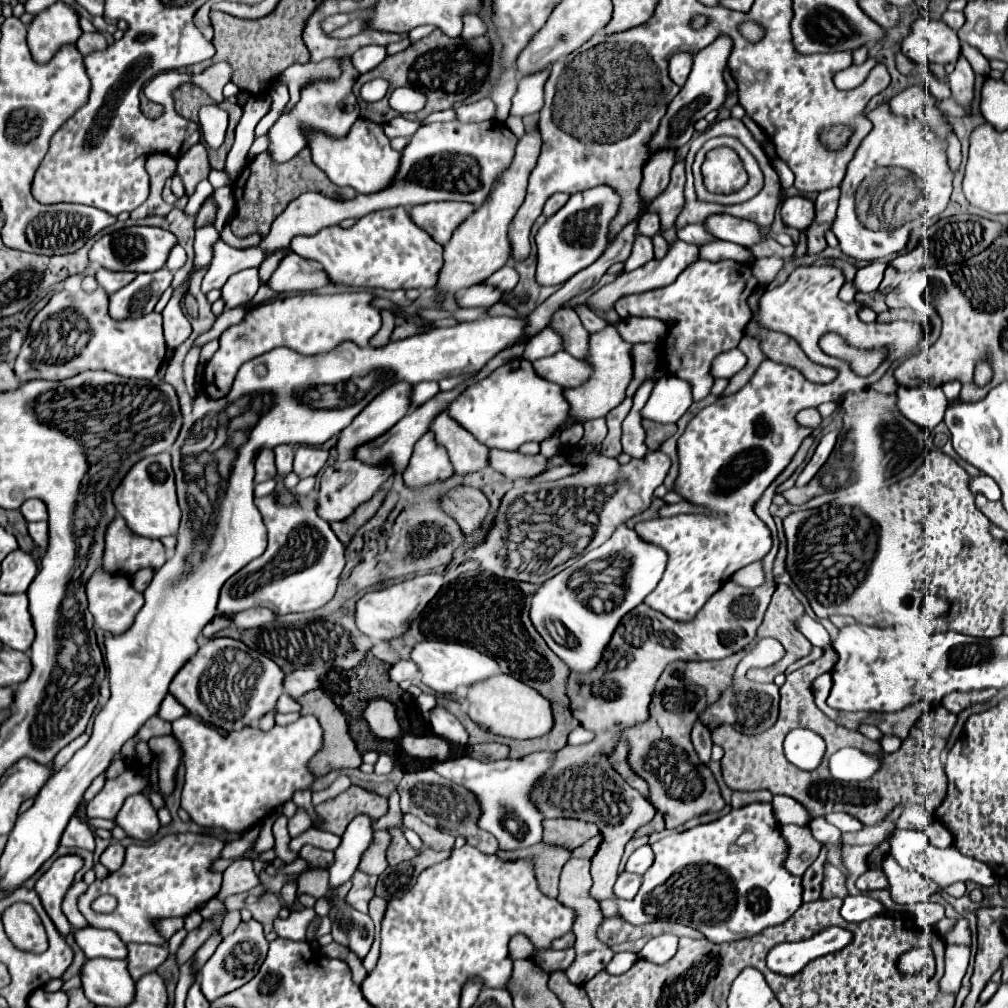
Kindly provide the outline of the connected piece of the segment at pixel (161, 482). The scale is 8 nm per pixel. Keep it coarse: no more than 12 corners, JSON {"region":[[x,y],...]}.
{"region":[[170,454],[140,460],[114,492],[132,532],[176,536]]}

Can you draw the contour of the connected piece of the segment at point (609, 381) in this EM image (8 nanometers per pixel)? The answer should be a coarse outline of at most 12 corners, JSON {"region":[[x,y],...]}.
{"region":[[612,324],[590,336],[594,376],[564,390],[574,418],[606,416],[626,398],[630,348]]}

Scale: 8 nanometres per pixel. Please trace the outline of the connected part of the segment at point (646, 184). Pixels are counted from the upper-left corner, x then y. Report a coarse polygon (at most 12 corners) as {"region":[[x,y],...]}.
{"region":[[658,152],[644,166],[646,200],[668,186],[676,152]]}

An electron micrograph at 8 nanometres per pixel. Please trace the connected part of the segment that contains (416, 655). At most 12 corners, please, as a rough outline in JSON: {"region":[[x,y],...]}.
{"region":[[418,642],[422,684],[456,694],[500,674],[494,658],[452,642]]}

